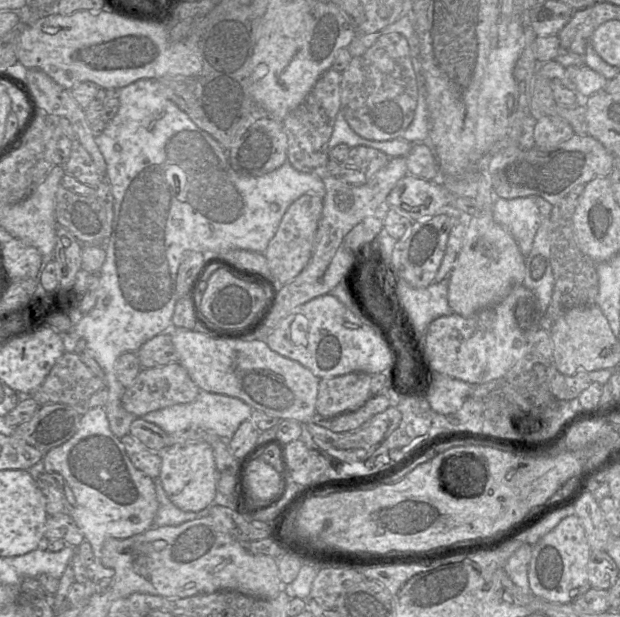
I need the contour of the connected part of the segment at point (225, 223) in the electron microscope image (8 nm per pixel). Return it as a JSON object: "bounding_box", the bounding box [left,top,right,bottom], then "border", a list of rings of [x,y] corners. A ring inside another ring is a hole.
{"bounding_box":[63,79,325,438],"border":[[[141,79],[121,89],[120,106],[117,114],[106,124],[103,133],[96,137],[96,143],[106,162],[106,180],[110,184],[114,197],[113,220],[111,234],[105,243],[106,258],[99,272],[98,297],[93,309],[81,316],[73,326],[71,333],[63,336],[66,352],[75,352],[78,339],[84,339],[91,355],[104,371],[104,380],[108,386],[109,397],[104,406],[112,433],[121,438],[130,431],[131,423],[137,418],[126,411],[122,406],[122,397],[125,387],[118,381],[115,374],[115,362],[125,352],[137,352],[140,347],[154,336],[170,331],[173,328],[172,317],[177,302],[177,272],[184,255],[191,251],[199,251],[205,254],[218,255],[234,249],[250,250],[264,253],[269,241],[275,235],[280,221],[288,207],[304,194],[317,195],[321,198],[325,195],[325,185],[322,180],[309,173],[296,170],[288,161],[276,170],[262,176],[243,176],[234,171],[227,158],[227,151],[210,134],[201,130],[175,103],[165,96],[165,87],[158,79]]]}

